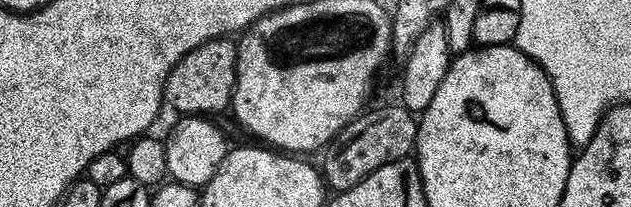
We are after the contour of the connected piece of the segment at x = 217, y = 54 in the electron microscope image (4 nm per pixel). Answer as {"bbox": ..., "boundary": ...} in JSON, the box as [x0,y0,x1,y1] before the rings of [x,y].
{"bbox":[164,38,237,116],"boundary":[[[222,38],[209,40],[203,46],[191,50],[182,60],[175,64],[169,72],[165,83],[164,103],[169,104],[177,111],[177,114],[188,114],[191,116],[205,116],[213,114],[209,112],[221,112],[230,107],[233,98],[233,87],[237,81],[237,45],[232,39]]]}

